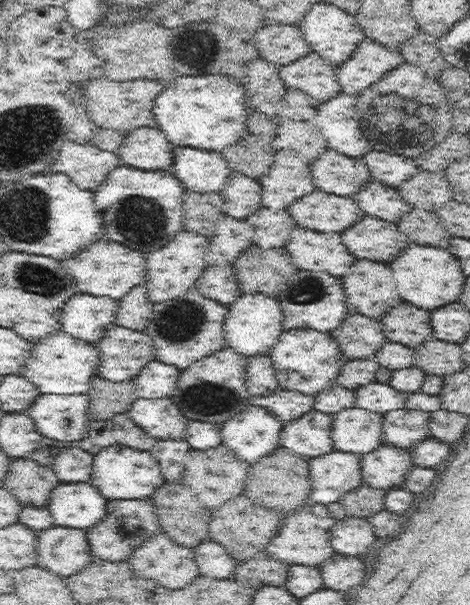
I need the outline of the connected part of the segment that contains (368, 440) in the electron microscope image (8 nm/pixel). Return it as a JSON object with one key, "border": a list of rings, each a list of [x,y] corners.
{"border":[[[354,407],[334,414],[334,448],[365,455],[385,445],[383,415]]]}

